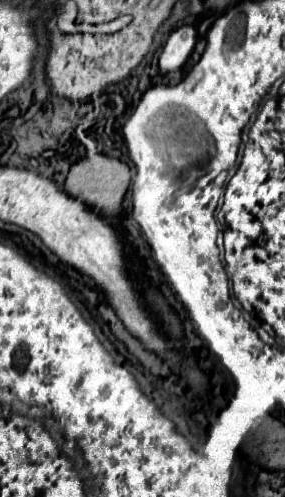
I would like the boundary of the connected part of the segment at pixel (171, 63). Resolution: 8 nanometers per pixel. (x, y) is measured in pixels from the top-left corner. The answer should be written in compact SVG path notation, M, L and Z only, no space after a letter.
M192 25L181 26L170 34L159 56L162 70L177 70L186 63L197 41L196 28Z

